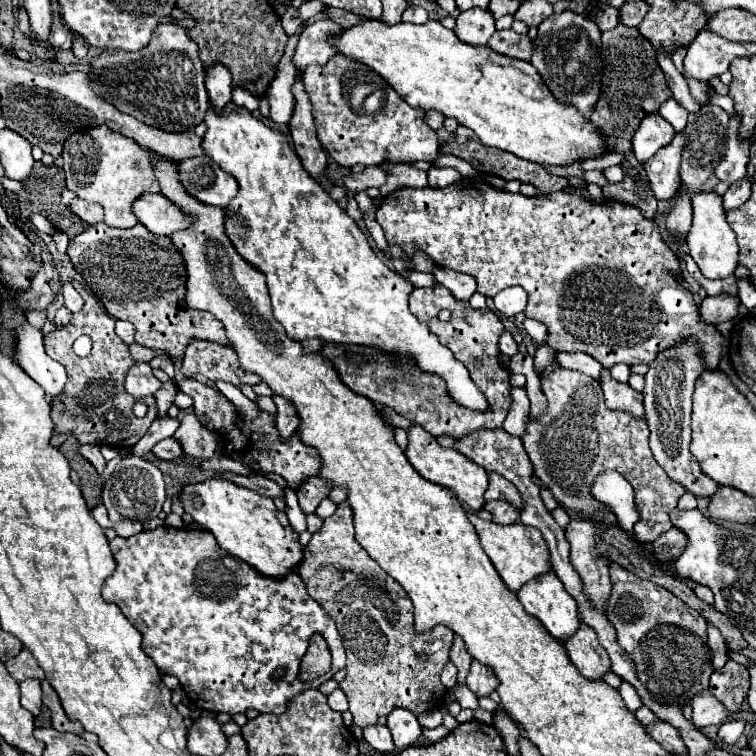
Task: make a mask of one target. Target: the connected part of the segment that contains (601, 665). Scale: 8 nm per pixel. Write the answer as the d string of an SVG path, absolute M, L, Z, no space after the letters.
M580 623L580 629L564 643L564 647L570 661L586 679L598 681L610 671L610 657L598 643L594 629L590 629L588 625Z

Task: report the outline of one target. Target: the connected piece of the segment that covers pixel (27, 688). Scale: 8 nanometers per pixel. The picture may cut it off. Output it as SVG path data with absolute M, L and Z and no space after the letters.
M26 679L20 683L20 691L22 691L22 707L28 709L34 717L40 713L40 705L42 705L42 689L40 689L40 681L36 679Z

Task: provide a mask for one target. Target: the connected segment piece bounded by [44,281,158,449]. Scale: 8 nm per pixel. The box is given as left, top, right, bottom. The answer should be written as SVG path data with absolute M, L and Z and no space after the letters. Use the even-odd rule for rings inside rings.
M72 281L72 285L82 295L84 307L72 315L66 327L54 329L52 333L44 335L46 353L58 363L62 363L68 371L64 393L60 397L54 397L50 403L52 419L56 425L54 433L74 435L80 443L96 443L96 445L110 445L116 449L130 449L144 437L152 421L158 417L156 401L144 399L144 403L150 407L148 415L144 419L134 417L132 405L136 403L136 397L132 397L124 389L124 377L136 361L132 359L128 345L114 333L116 321L100 307L96 295L78 281ZM80 335L88 335L92 339L92 351L86 357L78 357L72 351L72 345Z

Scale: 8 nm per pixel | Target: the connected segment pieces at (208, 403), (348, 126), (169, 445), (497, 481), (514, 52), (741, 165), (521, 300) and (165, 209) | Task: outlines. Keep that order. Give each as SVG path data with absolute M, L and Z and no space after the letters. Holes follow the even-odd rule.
M182 379L178 383L178 389L194 399L194 413L200 419L200 423L206 429L212 429L214 433L219 434L223 445L227 445L227 447L223 447L224 455L244 463L252 473L260 473L260 475L278 473L280 477L286 479L288 487L292 487L294 491L308 477L316 477L320 473L320 455L316 453L316 449L304 445L300 441L298 433L294 433L290 439L282 439L278 429L274 427L272 417L268 413L258 409L258 415L252 421L244 421L244 419L240 419L238 409L234 407L234 403L230 403L214 387L204 385L196 379Z
M336 53L326 65L308 65L302 73L306 93L312 101L312 115L317 129L317 137L328 155L342 167L362 165L382 165L382 163L414 163L414 161L434 161L438 157L438 137L424 123L424 111L412 109L402 101L396 91L370 67L364 63ZM358 83L368 83L378 91L386 93L380 99L378 111L358 115L350 109L350 87Z
M168 437L168 439L162 439L158 441L154 447L152 447L152 453L158 457L158 459L164 459L164 461L174 461L182 455L182 447L176 439Z
M490 473L490 485L488 485L488 491L486 491L486 501L508 501L510 505L516 505L516 509L524 511L524 501L518 493L518 489L504 477L500 477L498 473Z
M512 29L496 31L490 37L488 47L494 49L496 53L502 53L514 59L522 59L522 61L530 61L532 57L532 39L528 35L518 35Z
M732 115L732 121L728 123L726 151L720 165L716 165L716 177L726 183L736 183L740 177L746 175L748 149L752 139L742 139L738 127L740 127L740 117Z
M508 287L494 297L496 311L500 311L506 317L514 317L516 313L524 311L526 303L528 303L528 295L520 287Z
M144 193L138 197L134 203L134 213L138 221L154 235L172 235L176 231L184 231L192 225L194 219L160 193Z

